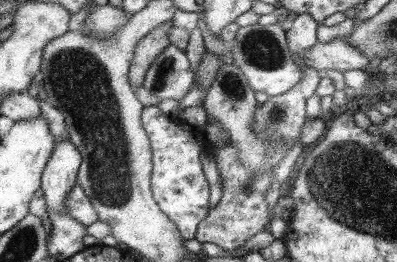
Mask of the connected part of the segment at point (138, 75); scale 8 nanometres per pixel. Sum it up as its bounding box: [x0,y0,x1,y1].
[129,22,173,88]

